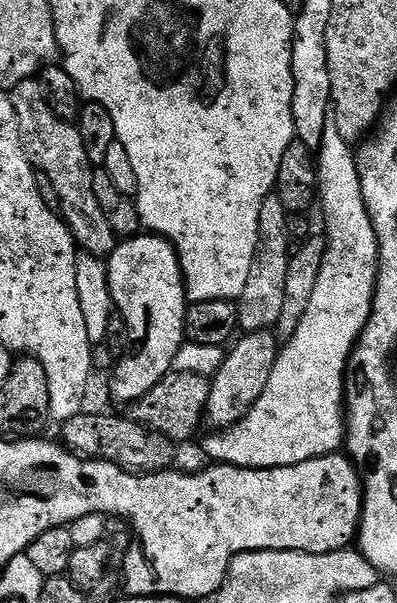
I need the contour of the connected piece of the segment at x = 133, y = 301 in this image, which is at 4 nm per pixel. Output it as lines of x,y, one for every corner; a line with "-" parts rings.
139,233
123,238
108,256
107,279
113,306
126,320
150,319
142,344
132,353
117,360
118,368
110,379
114,395
123,405
129,405
170,374
174,358
186,339
186,309
188,292
178,250
163,235

